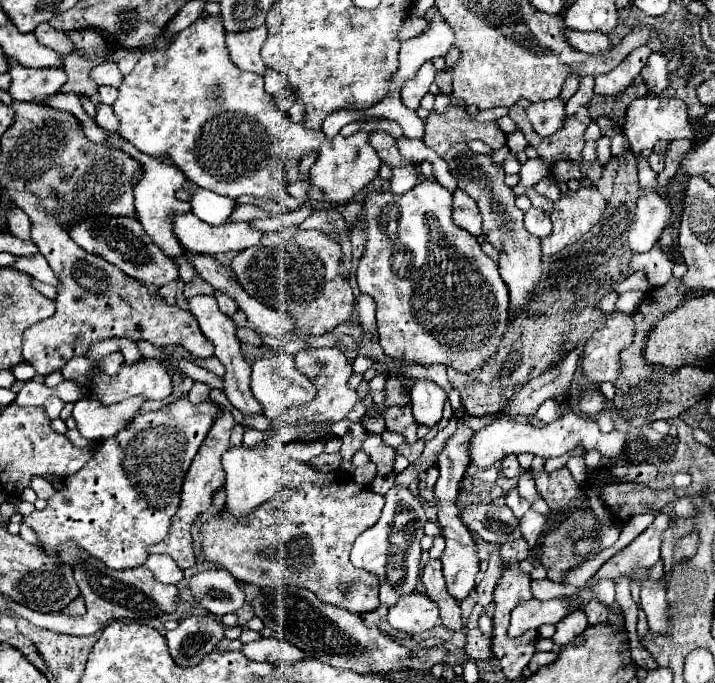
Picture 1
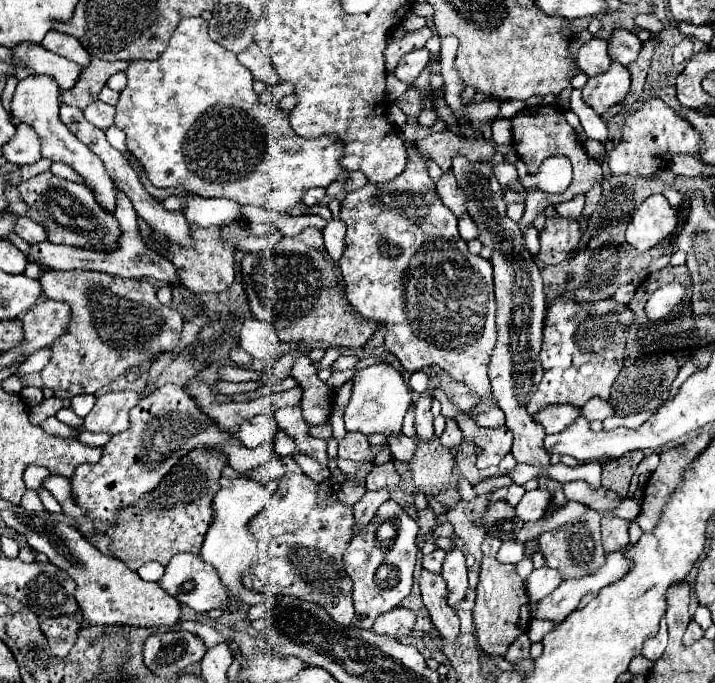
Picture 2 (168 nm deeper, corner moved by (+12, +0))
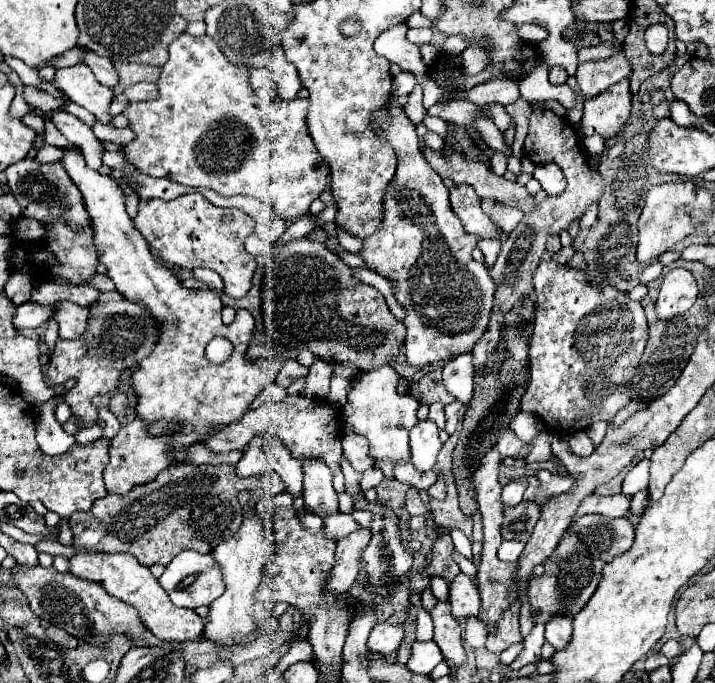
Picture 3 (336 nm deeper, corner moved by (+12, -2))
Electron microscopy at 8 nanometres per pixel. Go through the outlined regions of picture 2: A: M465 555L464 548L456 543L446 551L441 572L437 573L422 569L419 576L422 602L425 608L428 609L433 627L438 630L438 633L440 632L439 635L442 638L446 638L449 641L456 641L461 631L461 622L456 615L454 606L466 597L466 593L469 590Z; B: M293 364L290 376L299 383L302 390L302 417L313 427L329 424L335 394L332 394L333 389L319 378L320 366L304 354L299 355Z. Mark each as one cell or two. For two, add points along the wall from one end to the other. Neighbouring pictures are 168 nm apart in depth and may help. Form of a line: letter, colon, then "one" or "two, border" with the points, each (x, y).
A: two, border (439, 572), (446, 586), (446, 601), (453, 607)
B: one

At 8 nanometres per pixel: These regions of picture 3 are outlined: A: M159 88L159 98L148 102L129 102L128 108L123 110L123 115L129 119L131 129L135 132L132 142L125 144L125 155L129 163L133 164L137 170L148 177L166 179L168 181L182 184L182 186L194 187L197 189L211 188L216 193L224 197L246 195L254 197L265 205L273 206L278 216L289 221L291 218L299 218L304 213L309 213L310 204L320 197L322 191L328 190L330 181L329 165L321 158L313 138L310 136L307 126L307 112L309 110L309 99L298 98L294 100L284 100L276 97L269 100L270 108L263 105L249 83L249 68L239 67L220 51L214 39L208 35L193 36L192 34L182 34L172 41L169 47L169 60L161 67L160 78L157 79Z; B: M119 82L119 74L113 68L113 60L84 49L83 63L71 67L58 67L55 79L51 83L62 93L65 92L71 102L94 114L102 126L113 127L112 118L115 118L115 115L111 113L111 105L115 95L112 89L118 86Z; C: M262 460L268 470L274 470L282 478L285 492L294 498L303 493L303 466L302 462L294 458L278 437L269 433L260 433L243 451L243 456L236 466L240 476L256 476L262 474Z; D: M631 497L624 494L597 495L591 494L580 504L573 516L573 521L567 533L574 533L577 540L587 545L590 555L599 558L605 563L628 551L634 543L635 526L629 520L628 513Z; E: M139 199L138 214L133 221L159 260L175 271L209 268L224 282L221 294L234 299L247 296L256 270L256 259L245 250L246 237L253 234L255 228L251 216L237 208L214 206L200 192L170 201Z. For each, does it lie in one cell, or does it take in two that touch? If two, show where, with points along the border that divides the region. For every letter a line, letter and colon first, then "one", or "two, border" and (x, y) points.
A: one
B: two, border (82, 63), (91, 70), (100, 82), (111, 89)
C: one
D: two, border (626, 517), (611, 518), (601, 513), (588, 513), (573, 520)
E: one

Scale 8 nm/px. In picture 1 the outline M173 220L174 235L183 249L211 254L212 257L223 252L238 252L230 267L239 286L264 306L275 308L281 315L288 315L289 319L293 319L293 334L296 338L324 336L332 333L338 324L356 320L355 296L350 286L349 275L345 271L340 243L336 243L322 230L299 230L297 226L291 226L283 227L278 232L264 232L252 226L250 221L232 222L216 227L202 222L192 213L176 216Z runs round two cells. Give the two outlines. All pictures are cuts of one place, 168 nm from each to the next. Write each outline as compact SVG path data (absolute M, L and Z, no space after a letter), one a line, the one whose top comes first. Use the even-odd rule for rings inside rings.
M192 213L176 216L174 235L183 249L215 255L240 252L253 248L263 240L265 233L250 224L250 221L232 222L223 226L210 226Z
M291 226L283 227L278 232L265 232L263 240L253 248L241 250L232 259L230 267L237 277L237 283L249 296L293 319L293 334L296 338L324 336L332 333L338 324L356 320L355 296L345 271L340 243L336 243L322 230L299 230L297 226Z

